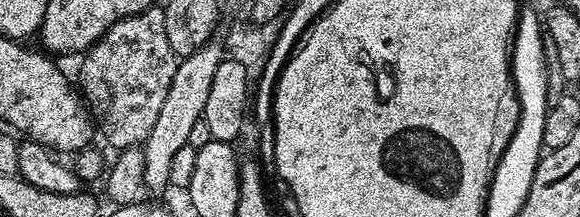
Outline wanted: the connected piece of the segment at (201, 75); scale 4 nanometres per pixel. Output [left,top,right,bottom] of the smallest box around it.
[141,43,225,193]

